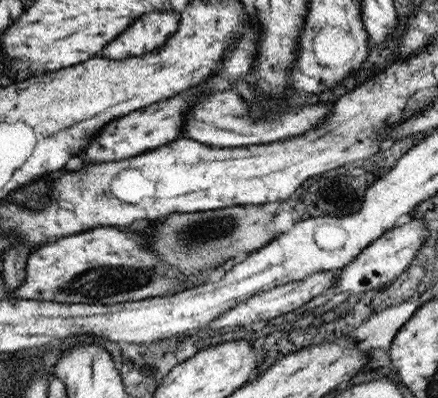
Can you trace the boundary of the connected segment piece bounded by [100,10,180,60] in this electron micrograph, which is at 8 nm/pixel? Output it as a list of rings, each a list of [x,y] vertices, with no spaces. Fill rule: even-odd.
[[[174,10],[149,12],[107,44],[100,55],[108,60],[124,60],[152,52],[176,32],[179,20]]]

